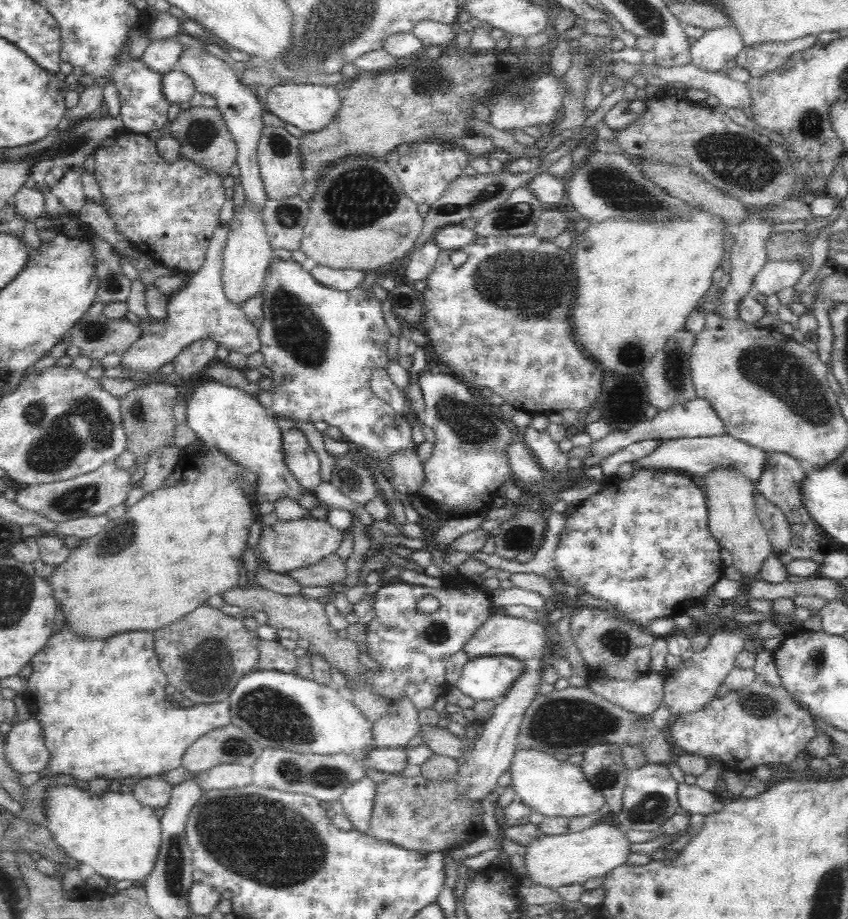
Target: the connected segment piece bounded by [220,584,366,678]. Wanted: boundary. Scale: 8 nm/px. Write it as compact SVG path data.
M236 584L220 595L224 604L238 606L242 610L254 608L256 611L265 612L268 616L267 625L274 629L288 629L298 632L299 638L309 640L311 646L318 650L329 664L335 664L342 674L349 674L349 676L356 678L366 670L366 667L358 661L357 643L338 637L338 633L330 626L324 611L324 602L318 599L306 599L302 595L286 596L278 594L260 585L240 587Z

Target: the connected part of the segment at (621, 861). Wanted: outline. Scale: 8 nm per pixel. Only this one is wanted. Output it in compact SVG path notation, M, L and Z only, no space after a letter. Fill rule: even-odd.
M603 822L581 832L556 836L540 835L526 847L524 879L552 890L572 884L583 885L590 879L606 876L614 868L625 865L630 854L630 842L624 832L617 825Z

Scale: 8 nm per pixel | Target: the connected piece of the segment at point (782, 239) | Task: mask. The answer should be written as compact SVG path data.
M792 231L772 234L767 240L769 260L810 259L810 243L802 241L806 231Z

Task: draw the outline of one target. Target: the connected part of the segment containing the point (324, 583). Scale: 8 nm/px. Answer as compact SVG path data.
M336 552L318 560L316 564L311 564L304 568L294 568L293 571L286 572L288 577L304 587L330 587L331 584L340 582L346 578L346 565Z

